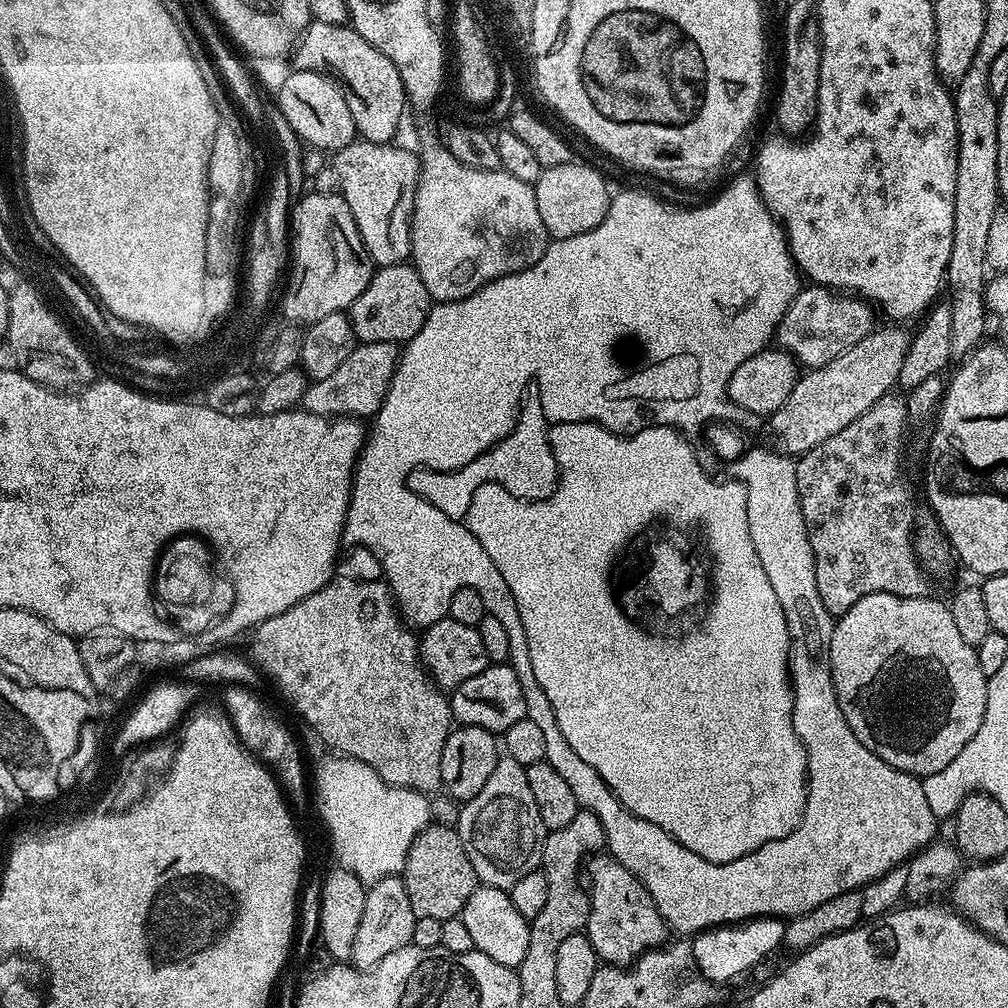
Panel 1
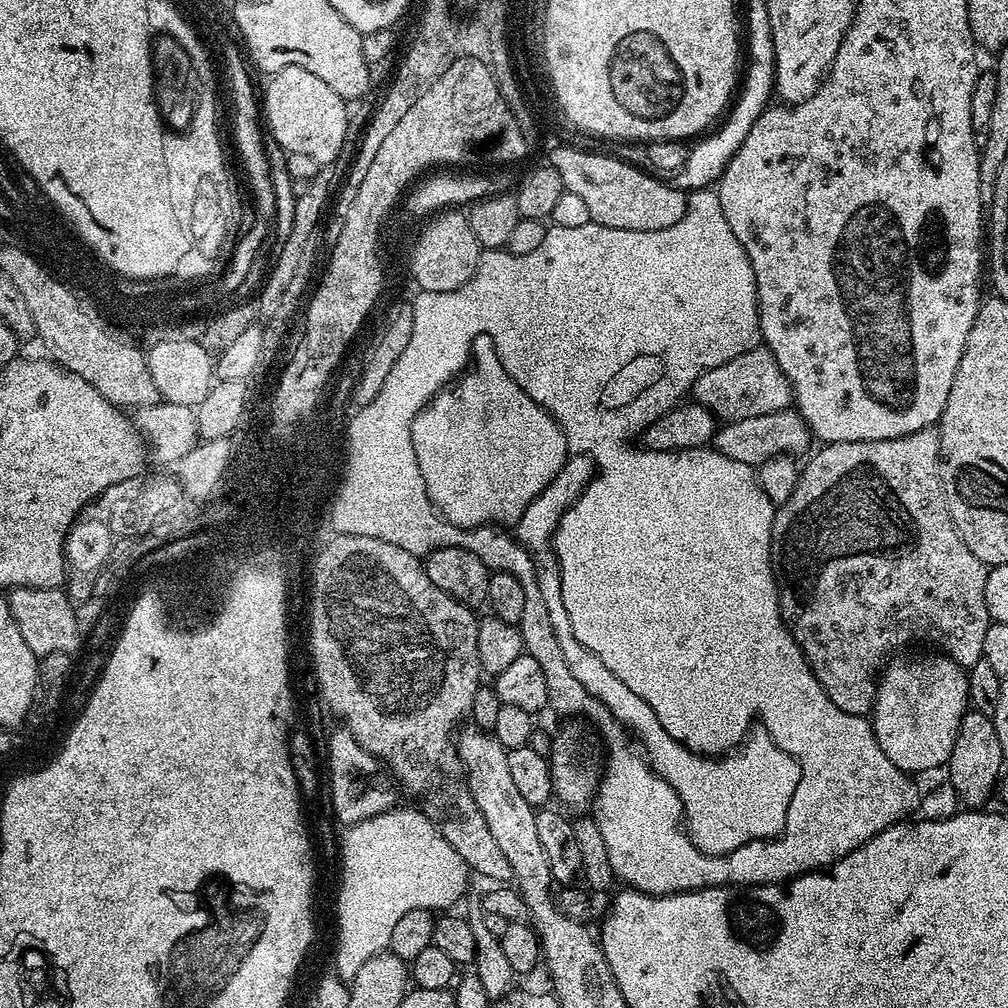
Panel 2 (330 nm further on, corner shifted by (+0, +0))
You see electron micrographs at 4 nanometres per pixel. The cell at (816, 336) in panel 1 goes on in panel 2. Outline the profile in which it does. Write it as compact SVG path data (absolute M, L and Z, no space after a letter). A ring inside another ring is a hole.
M763 346L746 350L746 354L738 354L738 358L730 358L730 362L703 372L692 383L690 396L695 403L710 409L720 422L782 412L793 403L786 374L782 374L774 354Z

